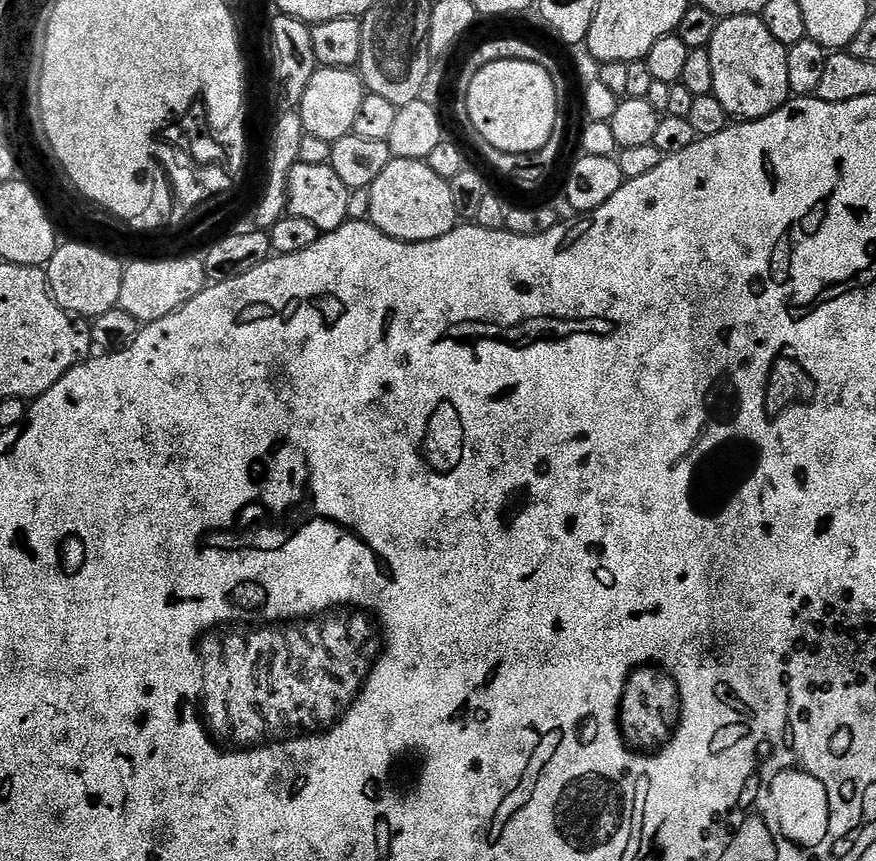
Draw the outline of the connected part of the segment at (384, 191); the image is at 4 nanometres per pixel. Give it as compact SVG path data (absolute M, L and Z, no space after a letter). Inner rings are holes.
M392 159L374 178L370 194L368 220L395 240L433 240L457 227L458 217L448 181L438 178L422 160Z

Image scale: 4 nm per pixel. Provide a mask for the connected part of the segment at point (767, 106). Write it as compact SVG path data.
M729 16L721 19L714 30L714 38L708 43L707 50L710 56L713 71L713 88L711 95L722 102L722 110L730 118L743 122L766 118L766 114L774 114L790 98L790 78L786 71L787 48L766 26L759 16Z

